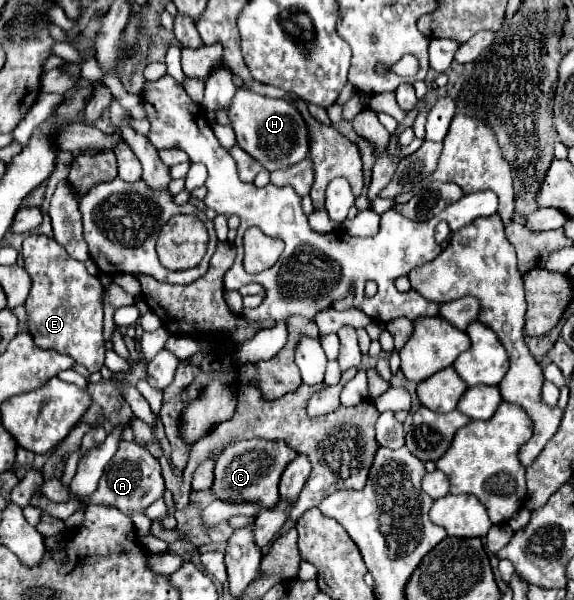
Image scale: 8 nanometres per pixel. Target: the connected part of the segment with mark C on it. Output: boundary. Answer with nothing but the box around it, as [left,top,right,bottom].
[211,439,297,509]

